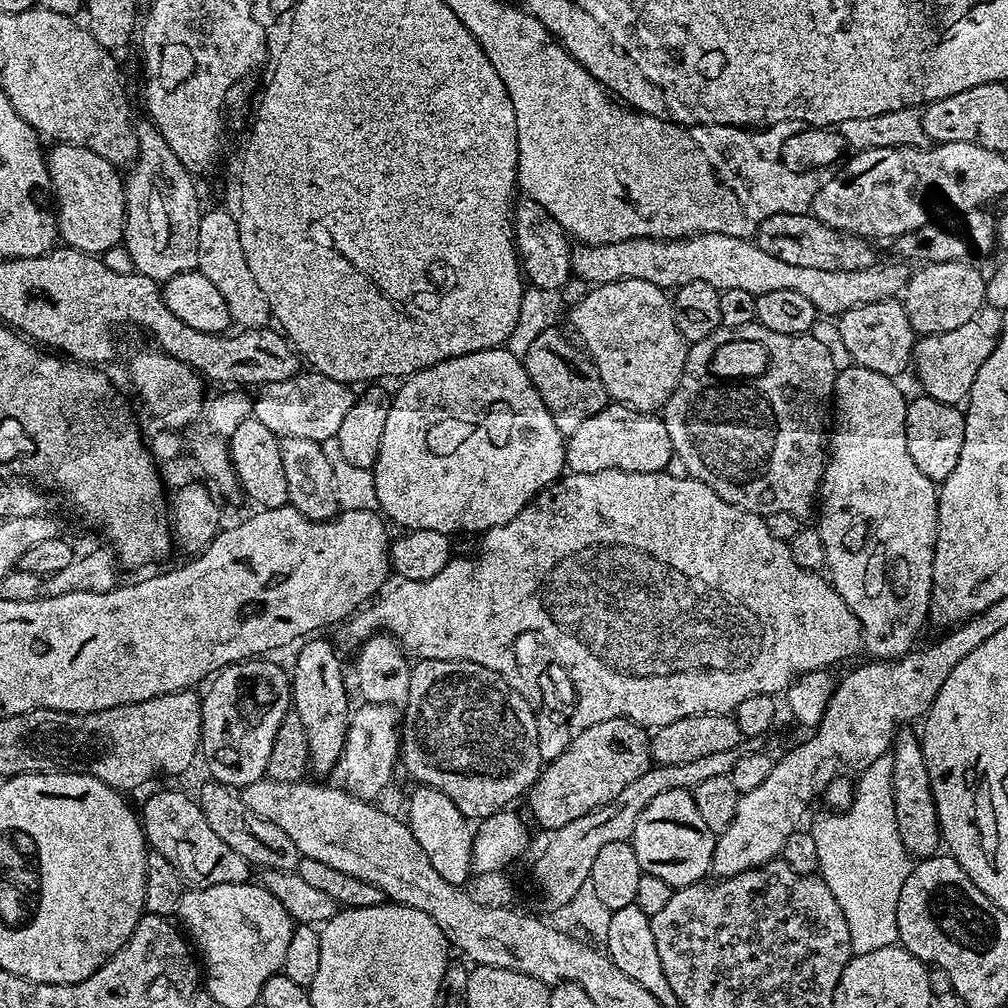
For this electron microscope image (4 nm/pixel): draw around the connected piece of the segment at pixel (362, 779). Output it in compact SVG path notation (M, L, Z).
M361 703L359 707L348 718L348 733L342 757L342 784L353 796L372 802L391 782L392 771L398 768L398 757L402 752L402 716L395 704Z

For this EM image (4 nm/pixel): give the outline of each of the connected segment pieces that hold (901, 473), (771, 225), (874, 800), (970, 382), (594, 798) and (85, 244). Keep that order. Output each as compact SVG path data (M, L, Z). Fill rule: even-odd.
M851 366L846 369L837 371L836 381L834 382L834 390L832 391L832 408L834 409L834 424L836 420L836 433L831 433L830 436L830 451L826 456L826 463L824 466L824 478L820 486L820 491L818 493L818 512L820 508L820 521L818 521L818 527L820 533L822 534L822 542L824 543L824 549L826 550L826 558L824 559L826 565L827 575L830 577L830 583L833 588L835 588L838 595L843 598L846 602L846 606L850 606L850 610L858 618L860 627L862 629L862 648L866 653L869 652L869 657L875 658L880 662L889 662L892 660L898 660L900 657L905 656L907 652L913 651L914 645L917 643L916 635L920 632L920 627L923 626L924 620L929 619L930 616L930 605L932 602L932 563L934 562L934 550L936 549L936 502L938 499L938 488L933 480L926 478L926 474L922 474L922 470L918 470L918 466L914 466L914 458L910 458L910 450L906 450L906 410L908 409L908 400L904 392L899 388L897 381L890 376L883 376L878 374L874 370L866 370L865 368L859 366Z
M808 212L774 214L766 218L758 226L754 242L766 250L766 254L782 262L791 262L793 266L818 270L866 270L878 263L877 245L871 239L834 230L834 226L826 226L826 222Z
M885 754L876 759L874 770L864 770L859 773L860 781L857 779L854 784L854 795L852 805L843 810L825 811L825 816L820 816L810 826L810 833L814 838L815 849L818 850L817 866L818 874L830 886L830 894L834 894L834 899L838 901L838 906L842 906L842 914L846 914L846 926L850 926L850 946L857 956L870 954L870 950L882 950L893 947L899 941L898 934L898 894L902 894L902 886L906 886L906 878L912 873L914 863L913 857L908 855L906 846L902 846L902 838L898 834L898 822L894 814L894 762L891 755Z
M980 322L958 326L958 330L921 335L912 350L911 367L914 372L916 368L916 376L924 387L921 388L923 395L938 402L963 405L967 401L968 391L974 386L974 378L978 378L978 370L982 370L982 362L990 358L993 343L993 333L988 333Z
M624 716L594 722L594 726L579 729L566 751L541 767L540 777L526 793L528 808L542 827L561 828L566 822L574 822L574 818L582 818L582 814L590 814L590 810L618 798L630 782L642 778L653 764L649 729Z
M57 143L53 152L47 153L48 173L52 179L51 195L54 197L54 217L59 239L69 248L101 254L119 245L124 238L124 180L117 165L82 146Z

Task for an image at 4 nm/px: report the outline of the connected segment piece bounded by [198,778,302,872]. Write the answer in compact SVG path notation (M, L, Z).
M208 778L200 788L198 803L202 814L206 814L206 822L210 822L210 830L226 842L226 846L231 846L237 854L242 854L242 858L248 860L249 865L263 870L273 868L283 872L291 872L299 865L302 857L300 851L290 842L288 835L274 822L266 822L250 806L246 806L243 795L239 791L233 790L227 784L220 784L218 781Z

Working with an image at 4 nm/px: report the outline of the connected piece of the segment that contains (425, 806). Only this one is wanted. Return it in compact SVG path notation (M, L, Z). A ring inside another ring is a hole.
M427 786L413 787L412 797L408 800L408 816L406 823L408 829L418 838L418 846L426 850L426 858L430 858L430 866L446 878L446 882L457 886L467 885L468 875L473 875L472 866L472 838L473 829L470 821L442 794L442 790Z

